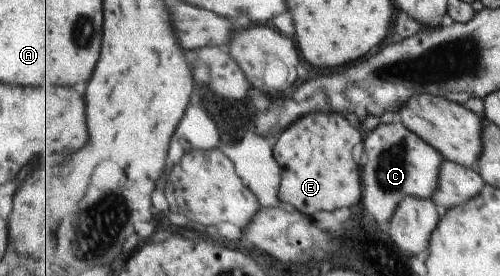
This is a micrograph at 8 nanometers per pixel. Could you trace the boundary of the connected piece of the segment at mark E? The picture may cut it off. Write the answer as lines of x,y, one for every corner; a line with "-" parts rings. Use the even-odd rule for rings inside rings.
319,113
299,119
299,123
291,125
279,136
275,145
274,156
283,173
280,198
308,216
317,211
337,211
341,207
357,205
364,193
353,149
361,141
359,129
355,129
341,113

